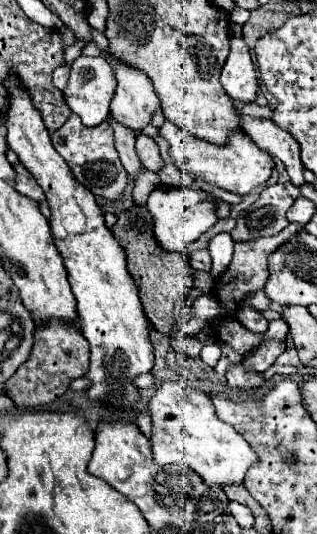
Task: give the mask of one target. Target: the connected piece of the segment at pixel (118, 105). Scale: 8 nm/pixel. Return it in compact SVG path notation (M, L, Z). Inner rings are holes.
M94 31L94 43L100 47L102 57L110 61L110 67L116 75L116 91L114 99L110 103L110 113L124 125L132 127L134 131L140 131L144 125L150 123L152 113L158 109L160 101L152 89L152 81L144 75L144 71L136 67L128 67L126 63L120 63L118 59L112 59L112 53L108 51L108 39Z

